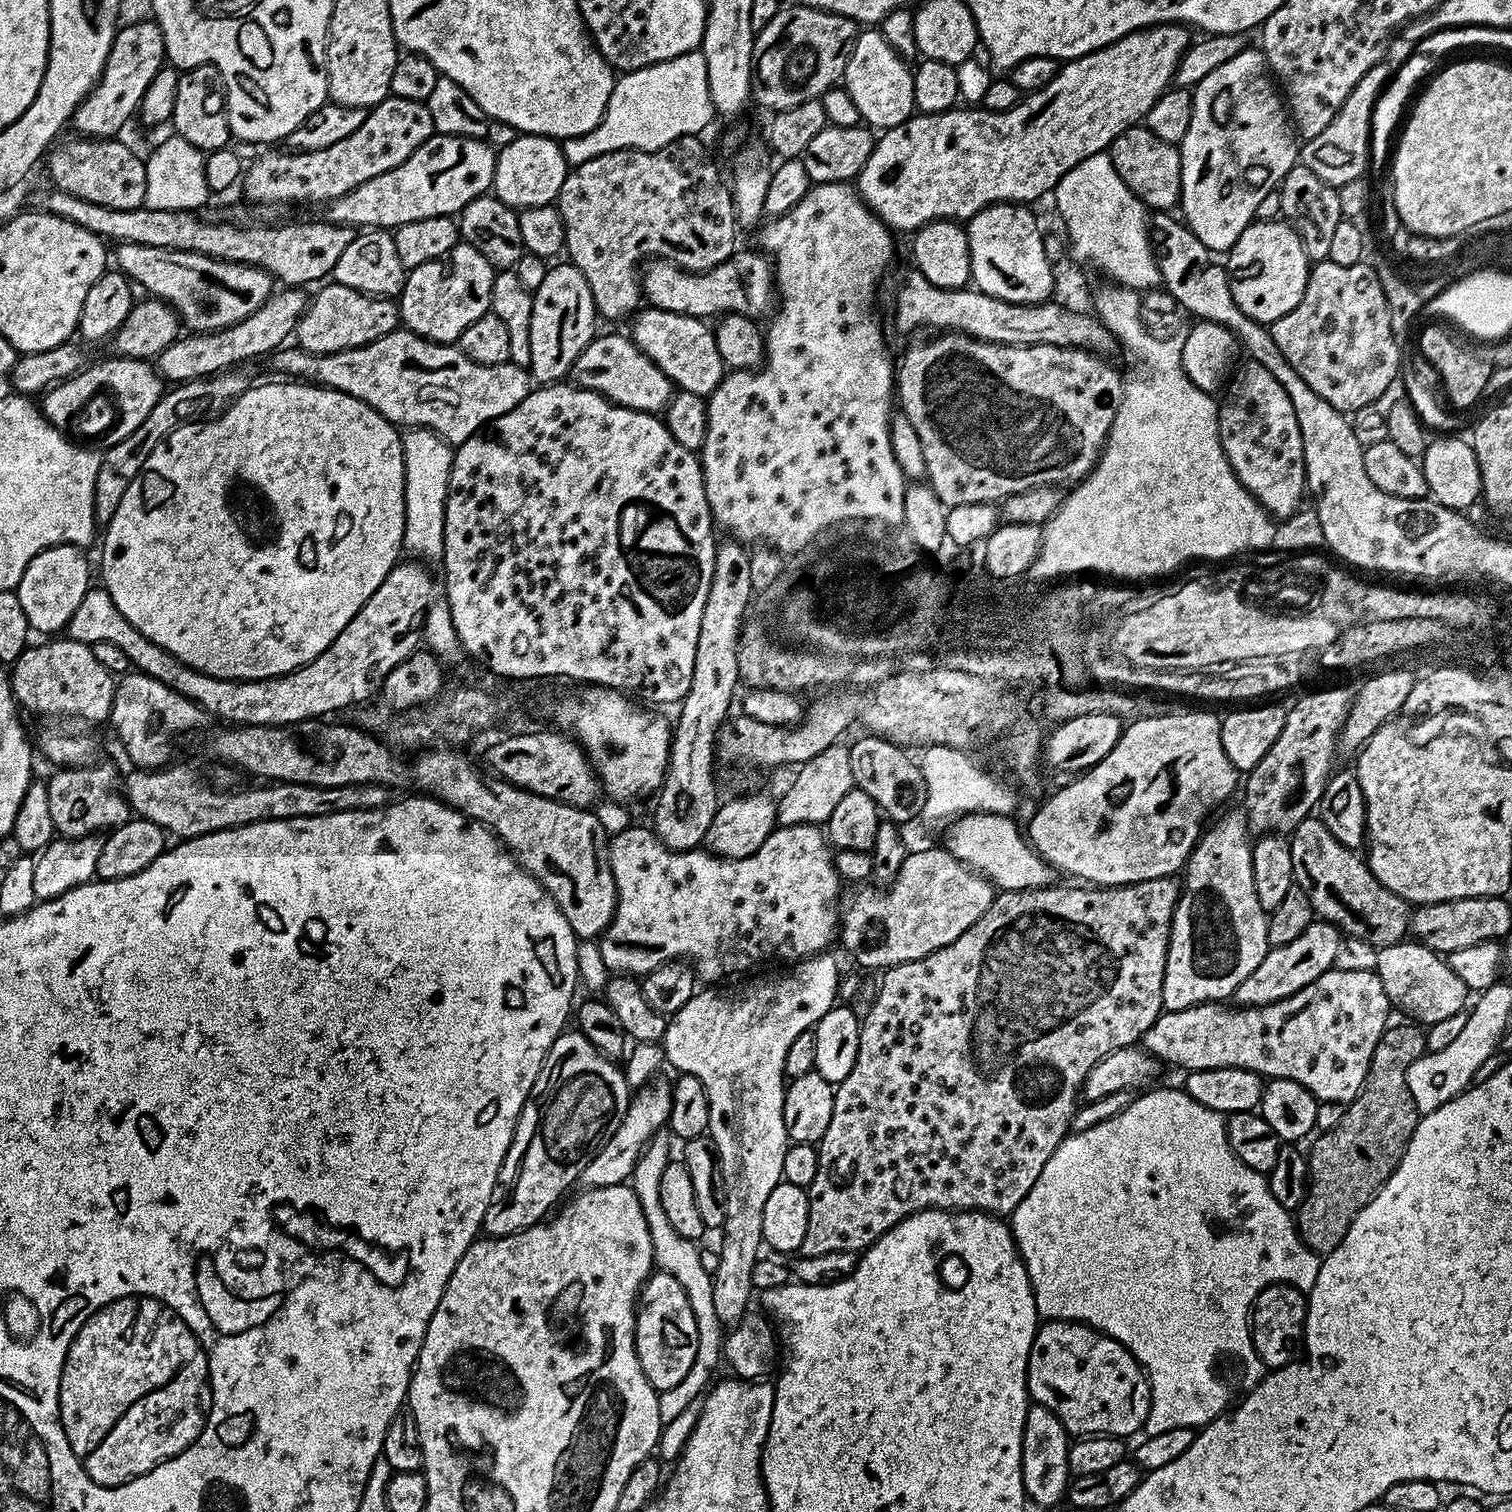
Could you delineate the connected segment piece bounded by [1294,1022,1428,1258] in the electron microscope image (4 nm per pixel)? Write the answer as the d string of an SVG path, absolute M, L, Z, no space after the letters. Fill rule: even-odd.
M1393 1023L1385 1028L1374 1046L1364 1084L1356 1097L1348 1101L1342 1122L1311 1141L1312 1153L1309 1151L1306 1156L1308 1191L1295 1209L1294 1223L1306 1247L1321 1258L1329 1256L1338 1242L1346 1238L1352 1219L1394 1174L1420 1121L1422 1113L1414 1106L1414 1094L1410 1094L1404 1073L1428 1051L1428 1038L1419 1023L1407 1023Z

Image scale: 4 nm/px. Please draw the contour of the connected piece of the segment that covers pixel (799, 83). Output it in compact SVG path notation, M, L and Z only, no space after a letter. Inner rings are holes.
M781 7L780 12L774 14L774 19L756 33L752 55L752 96L755 103L757 100L762 107L768 108L769 113L773 113L790 110L790 106L799 106L801 102L819 100L827 88L837 87L841 83L857 35L856 21L845 16L817 8Z

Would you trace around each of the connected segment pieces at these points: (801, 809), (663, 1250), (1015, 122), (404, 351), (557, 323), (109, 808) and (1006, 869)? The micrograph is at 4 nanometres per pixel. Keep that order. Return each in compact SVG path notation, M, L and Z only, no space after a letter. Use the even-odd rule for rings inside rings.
M844 742L831 744L797 769L797 776L790 788L777 801L777 823L781 827L799 827L802 824L817 826L827 820L838 806L839 799L855 787L850 769L851 747Z
M658 1134L648 1143L648 1147L638 1158L636 1169L632 1171L630 1187L636 1191L638 1202L646 1214L646 1226L650 1230L652 1259L655 1267L659 1271L678 1278L678 1286L682 1286L682 1290L686 1290L690 1310L694 1310L694 1326L698 1330L698 1346L694 1354L694 1362L690 1366L690 1370L686 1370L686 1378L682 1378L682 1382L678 1382L678 1386L663 1389L659 1393L659 1418L661 1423L668 1424L668 1422L678 1419L694 1400L699 1401L705 1395L709 1385L713 1383L712 1375L715 1374L716 1367L722 1364L725 1333L714 1314L713 1273L702 1268L702 1261L699 1257L701 1249L698 1247L697 1241L682 1238L678 1234L678 1230L674 1230L674 1226L670 1226L670 1221L662 1210L662 1198L658 1198L658 1185L662 1182L662 1173L666 1170L670 1159L669 1137L665 1136Z
M1155 24L1153 28L1140 28L1137 32L1126 34L1090 54L1080 56L1077 60L1067 61L1048 85L1039 88L1037 92L1031 93L1027 98L1021 99L1020 103L1005 112L988 112L982 106L957 106L948 112L914 114L905 124L885 128L879 133L874 150L870 154L870 162L866 162L866 166L862 166L860 175L854 181L855 187L865 204L871 208L872 213L897 233L915 233L916 229L926 226L932 220L967 222L989 204L1031 205L1033 203L1031 200L1036 200L1039 196L1046 195L1047 192L1049 195L1055 189L1057 182L1070 170L1074 170L1074 166L1078 166L1078 162L1111 149L1114 138L1118 138L1118 134L1122 134L1122 130L1135 128L1143 121L1150 106L1154 106L1154 102L1158 102L1161 94L1167 92L1173 83L1178 62L1184 57L1184 52L1190 43L1188 35L1190 35L1189 29L1182 24Z
M407 330L391 332L366 346L321 356L306 352L299 346L288 347L281 347L270 356L273 370L281 372L284 375L281 377L350 394L366 402L366 406L378 410L378 414L385 416L391 424L404 430L427 428L429 432L436 433L452 446L466 442L475 432L491 424L502 414L514 410L514 406L518 406L518 402L522 402L522 398L526 398L530 391L529 373L516 364L479 364L466 358L466 354L462 354L459 347L436 344L433 340L427 340Z
M571 262L553 263L547 269L542 284L532 293L532 313L530 314L530 376L537 385L551 386L563 381L571 373L578 354L597 335L596 320L598 313L586 278L582 278L582 270L578 270Z
M92 762L87 766L60 768L53 772L56 773L49 778L46 791L57 837L77 840L83 836L104 834L133 819L134 813L118 787L114 765Z
M979 812L957 819L947 829L948 837L942 840L948 852L980 873L989 884L1005 892L1021 892L1027 888L1046 888L1053 883L1054 869L1037 854L1026 839L1025 833L1011 815Z

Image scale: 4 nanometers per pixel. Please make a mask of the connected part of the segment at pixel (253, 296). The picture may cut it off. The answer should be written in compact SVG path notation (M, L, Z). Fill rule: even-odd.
M138 242L117 243L115 267L123 272L137 289L145 288L149 297L165 301L180 317L180 323L192 332L217 332L223 328L242 322L262 302L266 302L274 291L273 277L260 268L251 268L248 264L235 264L225 260L215 260L197 252L166 250L162 246L142 246Z

